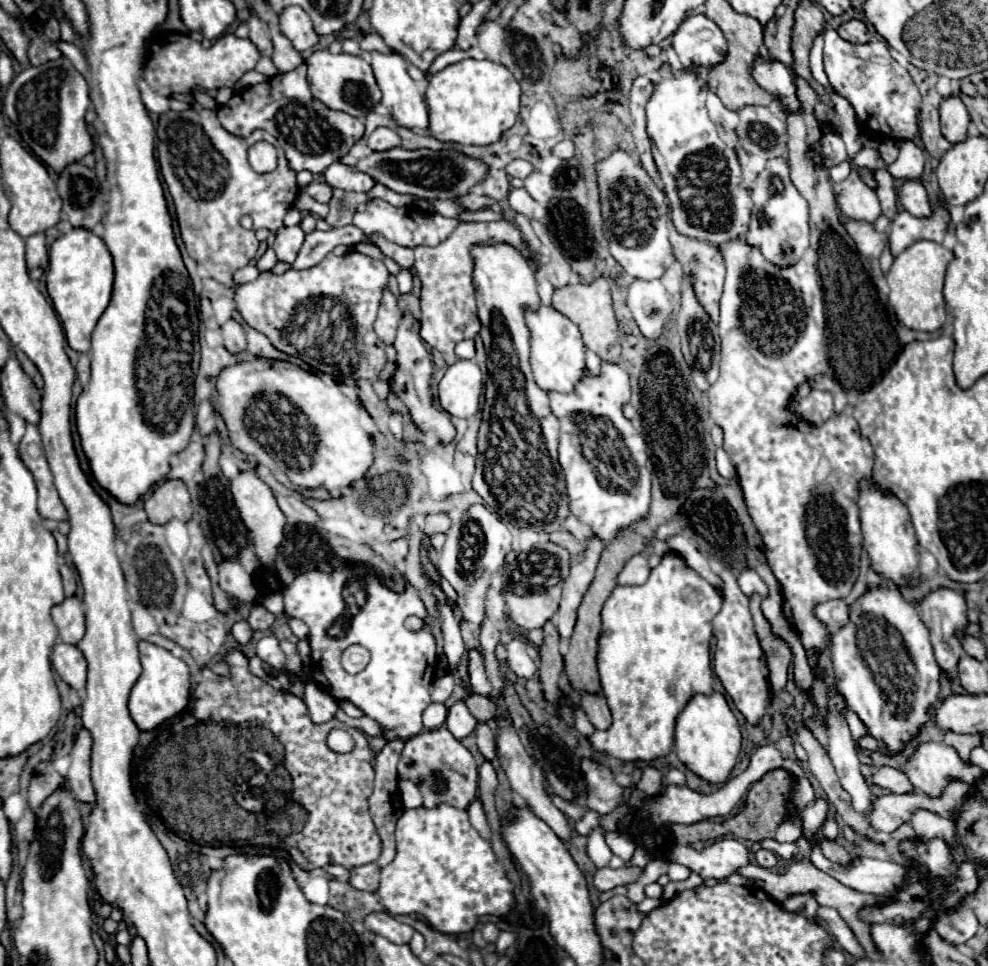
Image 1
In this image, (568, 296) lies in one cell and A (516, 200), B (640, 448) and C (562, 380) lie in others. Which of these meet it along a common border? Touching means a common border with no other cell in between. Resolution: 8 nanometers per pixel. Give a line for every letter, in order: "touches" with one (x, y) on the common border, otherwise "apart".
A: apart
B: touches (609, 361)
C: touches (571, 321)

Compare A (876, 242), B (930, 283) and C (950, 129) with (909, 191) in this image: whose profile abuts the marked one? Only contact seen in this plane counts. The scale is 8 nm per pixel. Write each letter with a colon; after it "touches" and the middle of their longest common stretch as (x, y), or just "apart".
A: apart
B: apart
C: apart

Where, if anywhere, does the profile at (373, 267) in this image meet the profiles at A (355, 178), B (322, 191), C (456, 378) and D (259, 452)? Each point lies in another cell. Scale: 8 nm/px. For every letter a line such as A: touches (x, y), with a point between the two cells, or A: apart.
A: apart
B: apart
C: apart
D: touches (306, 363)

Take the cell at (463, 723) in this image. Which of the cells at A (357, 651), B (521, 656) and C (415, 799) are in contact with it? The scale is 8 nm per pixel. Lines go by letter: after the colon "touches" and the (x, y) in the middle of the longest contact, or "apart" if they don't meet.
A: apart
B: apart
C: apart

